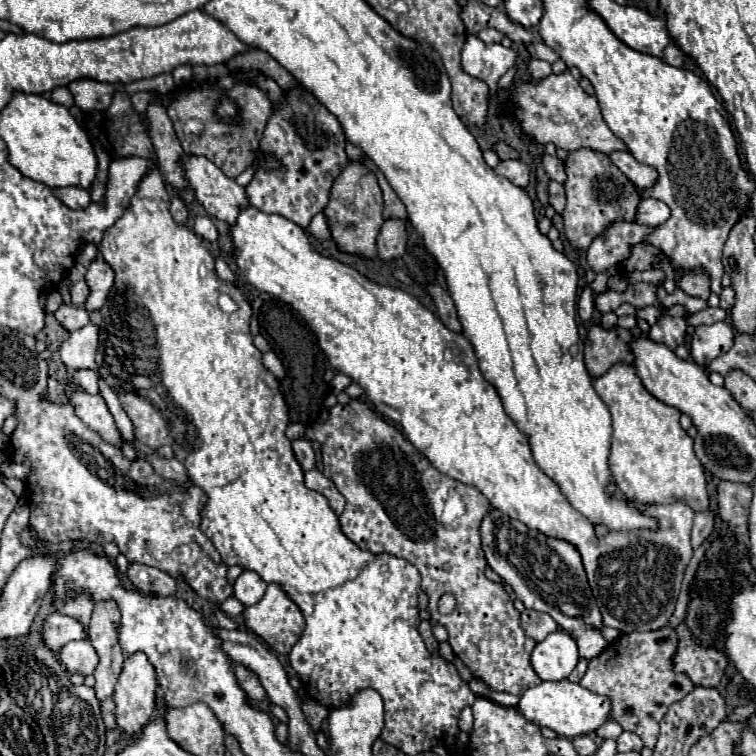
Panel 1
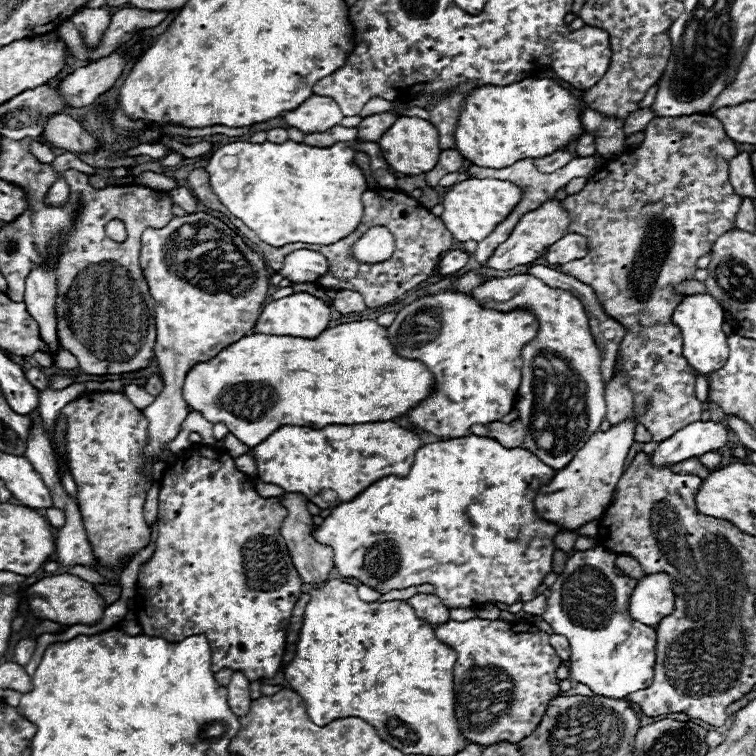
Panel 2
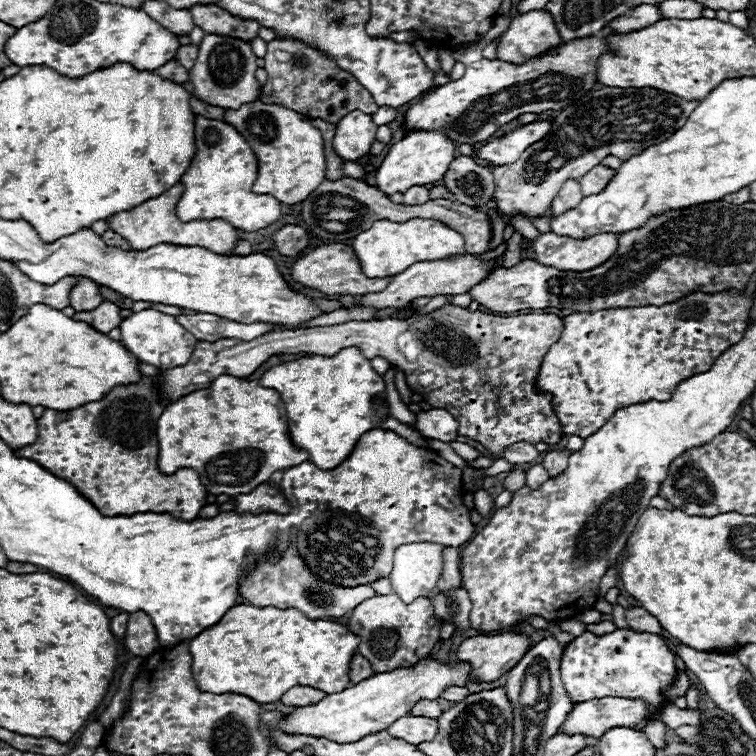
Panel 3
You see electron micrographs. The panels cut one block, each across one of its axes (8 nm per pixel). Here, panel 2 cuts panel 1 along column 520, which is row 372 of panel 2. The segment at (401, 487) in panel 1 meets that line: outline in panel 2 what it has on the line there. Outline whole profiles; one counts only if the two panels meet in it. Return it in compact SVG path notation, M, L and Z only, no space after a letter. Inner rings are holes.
M692 114L692 116L676 116L676 118L654 118L646 130L644 130L644 142L640 144L640 148L636 148L634 152L624 152L620 154L616 160L610 160L606 162L604 166L600 166L596 170L594 176L588 178L586 186L582 192L578 194L572 194L568 196L562 204L564 208L568 210L568 216L570 216L570 232L576 232L576 234L582 234L588 238L588 256L584 256L582 260L572 260L568 264L562 264L560 270L564 274L572 274L574 278L578 278L580 282L588 284L594 288L596 296L598 296L598 302L602 304L604 312L608 316L612 316L614 320L618 320L622 326L628 328L628 334L626 338L622 340L620 344L620 354L618 354L618 368L628 372L630 376L630 390L634 392L634 404L636 404L636 412L640 414L638 420L640 424L644 424L650 434L652 434L652 440L654 442L662 442L666 438L670 438L672 434L676 434L678 430L682 430L684 426L692 424L692 422L698 422L700 420L700 412L702 412L702 404L700 400L696 398L696 392L694 392L694 386L696 386L696 376L694 376L694 370L690 368L690 364L686 362L686 358L682 356L682 334L678 330L678 326L674 326L672 322L672 314L676 310L676 306L682 302L682 294L676 294L674 288L678 284L682 284L684 280L694 280L694 272L696 272L696 260L700 256L704 256L706 252L712 250L712 244L716 242L718 236L722 236L724 232L728 230L734 230L734 222L736 222L736 214L740 210L740 202L742 198L736 196L736 192L732 190L730 182L728 182L728 164L730 160L738 154L736 150L736 144L728 138L728 134L724 132L720 120L716 120L714 116L702 116L702 114Z

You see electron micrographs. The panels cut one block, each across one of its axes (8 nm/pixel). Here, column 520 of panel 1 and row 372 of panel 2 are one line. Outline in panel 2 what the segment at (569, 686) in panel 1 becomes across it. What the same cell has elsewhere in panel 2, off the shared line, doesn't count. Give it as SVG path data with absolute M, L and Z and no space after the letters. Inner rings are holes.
M694 294L694 296L686 296L684 302L674 310L672 322L680 328L682 332L682 340L684 340L684 358L688 360L688 364L702 376L710 376L714 370L720 370L728 358L728 336L722 332L722 324L724 324L724 310L722 306L710 296L710 294Z

